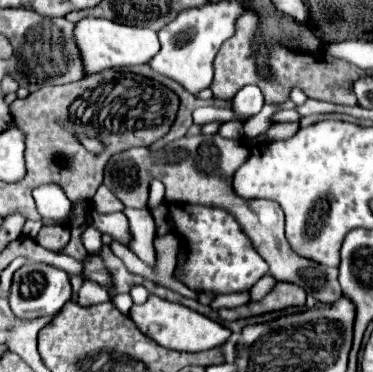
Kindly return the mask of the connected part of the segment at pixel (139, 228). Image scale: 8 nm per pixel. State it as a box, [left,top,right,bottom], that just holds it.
[124,208,156,266]

